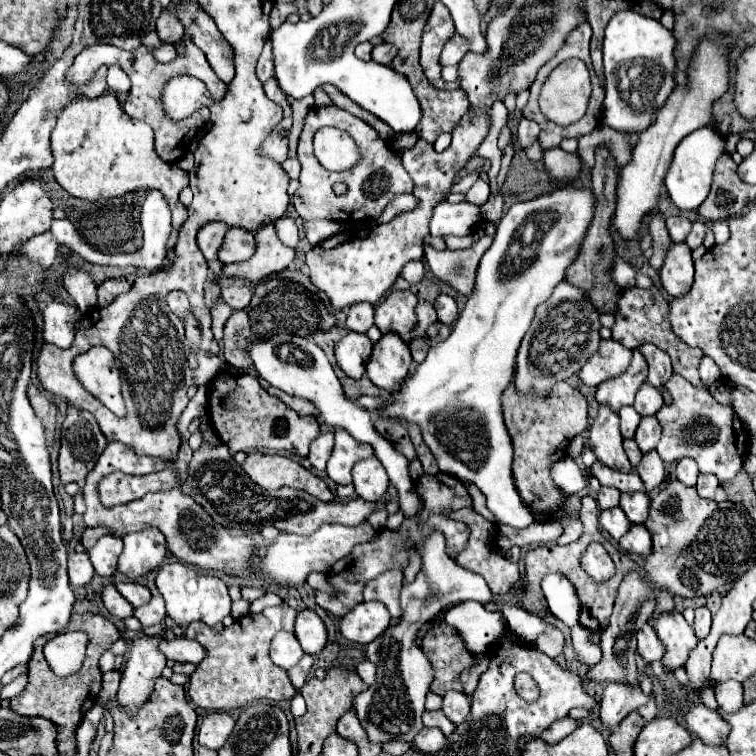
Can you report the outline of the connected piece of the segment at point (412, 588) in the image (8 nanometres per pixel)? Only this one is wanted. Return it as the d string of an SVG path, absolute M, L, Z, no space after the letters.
M435 530L429 536L425 536L419 544L419 554L423 560L423 566L417 574L417 578L411 584L405 584L401 590L401 618L397 624L389 626L379 638L375 638L367 646L367 660L371 660L377 666L377 686L369 686L365 692L361 692L353 708L357 710L361 726L367 730L367 736L371 742L389 742L389 740L405 740L413 742L417 732L423 728L421 714L425 696L429 692L429 684L433 682L433 670L421 648L417 646L415 638L419 628L433 620L439 612L445 608L465 602L465 600L477 600L481 604L495 604L503 606L505 602L499 602L493 592L489 592L489 586L485 584L483 576L477 576L465 568L461 568L445 548L445 536Z

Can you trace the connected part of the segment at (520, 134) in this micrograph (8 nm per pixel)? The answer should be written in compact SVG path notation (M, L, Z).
M521 118L519 122L519 128L517 128L517 142L521 148L527 148L531 146L539 136L539 124L533 122L533 120L527 120L527 118Z

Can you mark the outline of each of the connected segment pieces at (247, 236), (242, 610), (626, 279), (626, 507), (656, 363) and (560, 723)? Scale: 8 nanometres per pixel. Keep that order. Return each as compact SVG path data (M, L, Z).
M229 228L229 232L225 234L223 246L219 250L219 260L223 264L231 264L231 262L241 262L241 260L249 260L249 256L253 256L255 250L255 234L245 230L245 228Z
M239 598L239 600L235 600L235 602L233 602L231 616L237 620L237 618L241 618L241 616L249 614L249 608L251 608L251 602L249 602L249 600L245 600L245 598Z
M613 256L613 272L609 272L609 276L613 276L613 282L619 288L631 288L635 286L635 270L629 262L625 262L621 256Z
M633 492L633 494L621 494L619 502L621 510L627 514L627 518L633 524L643 524L647 520L649 512L649 498L645 492Z
M643 344L637 350L645 356L645 360L649 364L649 384L661 388L669 380L669 376L673 376L669 354L653 344Z
M561 718L557 722L553 722L543 734L541 740L545 740L547 744L557 744L559 740L563 740L565 736L569 736L573 730L577 728L577 722L571 718Z

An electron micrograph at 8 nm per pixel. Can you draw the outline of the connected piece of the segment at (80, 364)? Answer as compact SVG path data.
M95 346L85 354L79 354L73 368L79 382L107 408L123 408L121 378L115 368L115 358L107 348Z

